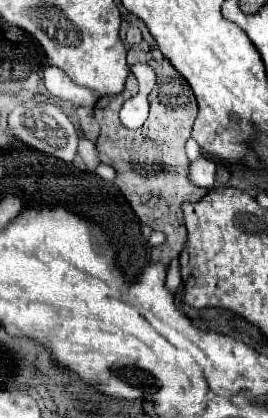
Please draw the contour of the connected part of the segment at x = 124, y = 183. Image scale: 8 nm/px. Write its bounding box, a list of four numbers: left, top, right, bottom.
[94,49,206,265]

